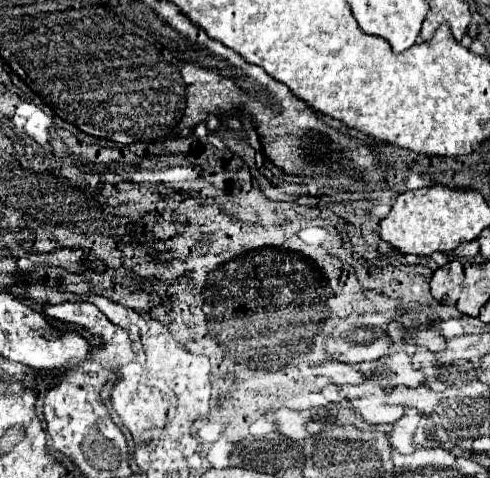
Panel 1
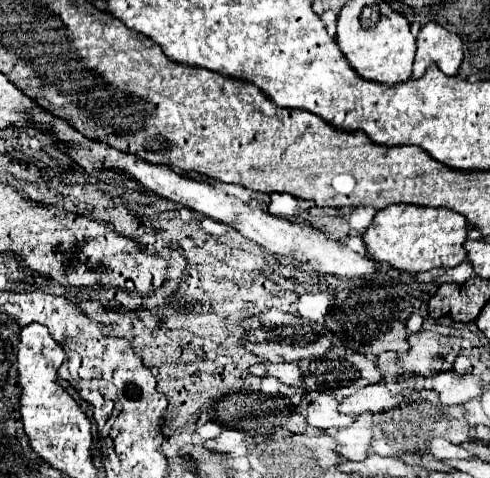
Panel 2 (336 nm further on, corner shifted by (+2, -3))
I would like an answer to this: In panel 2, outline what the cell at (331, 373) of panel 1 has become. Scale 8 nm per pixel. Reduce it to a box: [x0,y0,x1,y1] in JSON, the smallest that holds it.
[264,361,302,387]

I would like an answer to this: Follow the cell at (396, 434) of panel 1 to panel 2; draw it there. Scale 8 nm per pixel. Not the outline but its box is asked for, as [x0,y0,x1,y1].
[334,425,370,461]

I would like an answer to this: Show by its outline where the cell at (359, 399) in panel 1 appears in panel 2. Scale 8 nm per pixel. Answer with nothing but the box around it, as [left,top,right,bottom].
[306,393,352,431]

